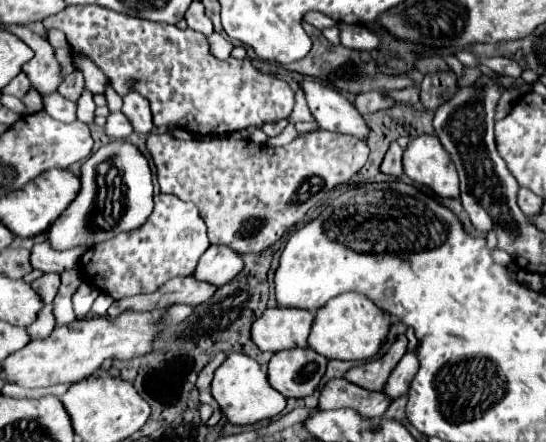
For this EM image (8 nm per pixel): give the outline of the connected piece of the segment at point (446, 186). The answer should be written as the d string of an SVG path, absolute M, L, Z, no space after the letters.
M437 135L415 137L403 153L403 169L409 179L431 187L439 197L459 197L455 163Z

